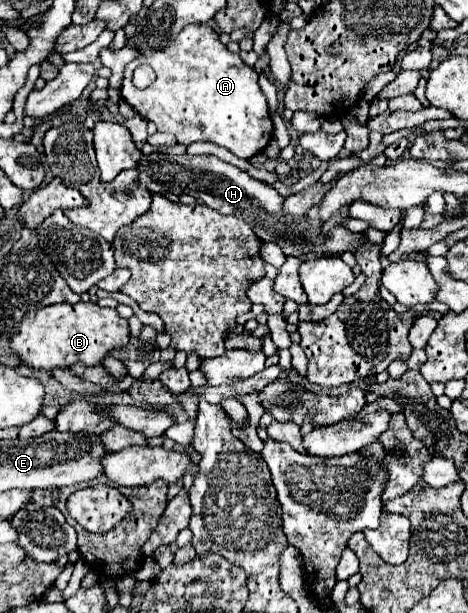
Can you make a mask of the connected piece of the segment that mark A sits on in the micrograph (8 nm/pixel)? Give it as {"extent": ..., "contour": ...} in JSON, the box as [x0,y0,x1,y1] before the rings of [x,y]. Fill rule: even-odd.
{"extent":[120,25,274,159],"contour":[[[188,25],[164,51],[154,51],[148,57],[138,57],[130,61],[124,71],[120,95],[132,109],[136,109],[142,119],[156,123],[158,131],[174,133],[178,143],[182,145],[190,145],[194,141],[210,141],[220,147],[226,147],[240,159],[250,159],[252,155],[264,151],[274,133],[266,97],[258,87],[258,73],[246,63],[242,63],[240,55],[230,53],[226,45],[220,43],[218,33],[208,25]],[[140,63],[148,63],[156,71],[156,83],[152,83],[144,91],[134,91],[132,71]]]}

